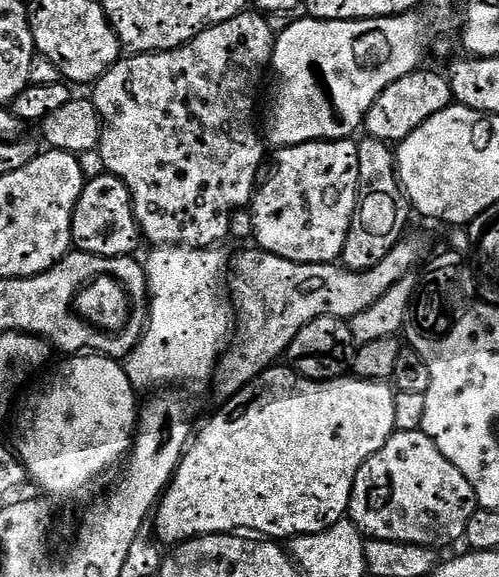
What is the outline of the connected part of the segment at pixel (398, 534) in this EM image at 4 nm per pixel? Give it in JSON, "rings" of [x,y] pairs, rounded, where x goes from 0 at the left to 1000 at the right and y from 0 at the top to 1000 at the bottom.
{"rings":[[[816,744],[810,750],[786,750],[772,775],[715,816],[699,901],[721,924],[756,938],[882,948],[926,939],[932,913],[954,886],[952,853],[940,830],[876,782],[868,761],[844,747]]]}

